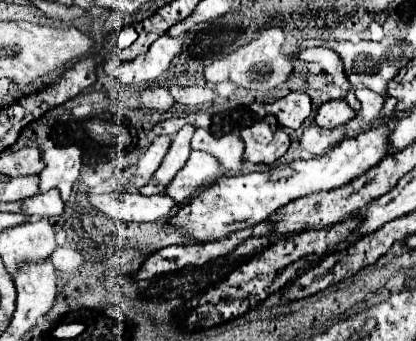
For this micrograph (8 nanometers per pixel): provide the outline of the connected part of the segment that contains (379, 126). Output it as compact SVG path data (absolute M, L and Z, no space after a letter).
M382 119L372 125L368 131L358 133L354 139L344 139L332 151L322 157L314 157L308 161L292 161L268 171L254 171L248 175L230 175L220 177L212 187L184 205L172 219L172 225L180 225L190 233L190 239L184 243L202 243L216 241L228 237L230 233L252 227L270 215L274 215L286 203L300 199L304 195L312 195L318 191L330 191L350 183L360 177L364 171L374 167L384 159L384 151L388 151L388 127L392 127L396 119Z

